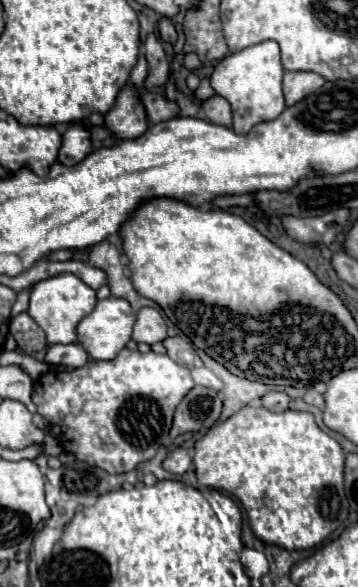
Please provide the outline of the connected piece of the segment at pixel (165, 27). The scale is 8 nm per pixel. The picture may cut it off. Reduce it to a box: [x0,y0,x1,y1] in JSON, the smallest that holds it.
[158,18,176,44]

